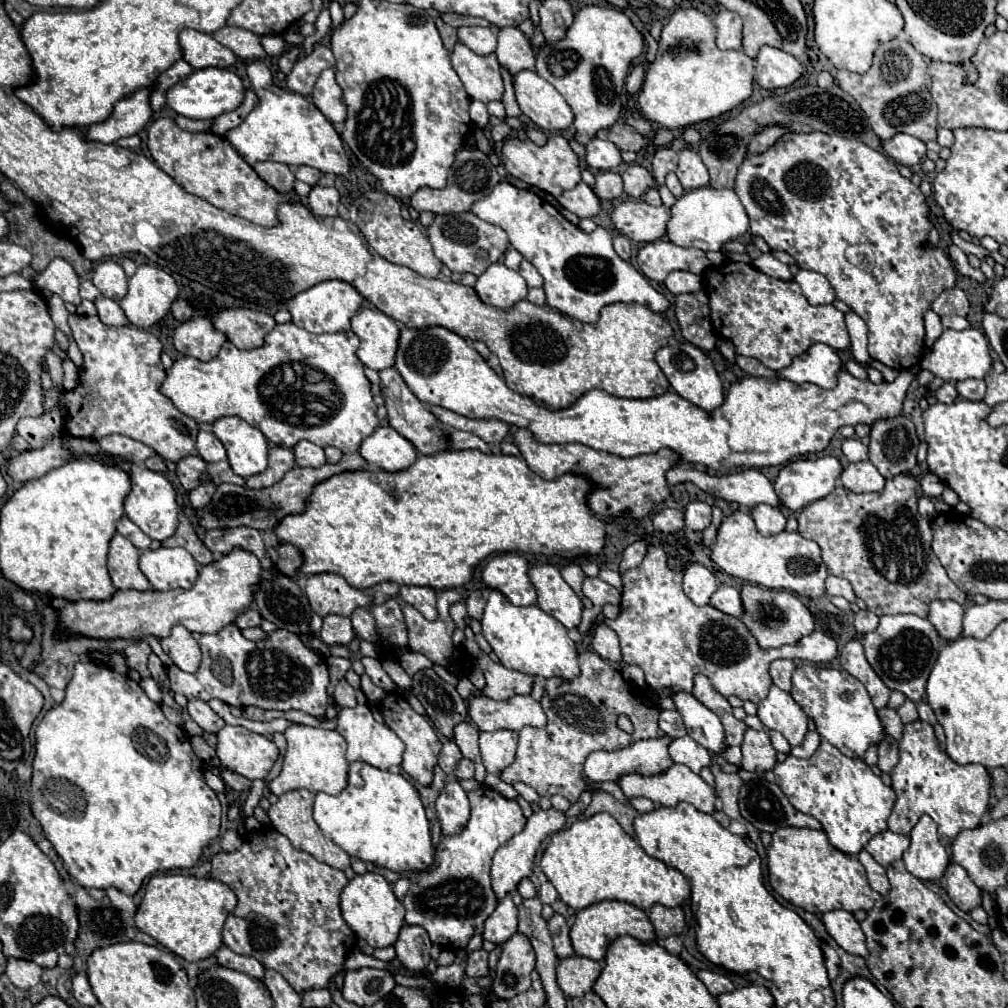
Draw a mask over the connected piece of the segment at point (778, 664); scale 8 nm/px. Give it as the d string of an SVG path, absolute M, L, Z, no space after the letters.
M775 660L769 668L771 672L771 678L773 678L773 684L779 686L781 690L789 692L791 690L791 676L795 672L795 662L793 660Z

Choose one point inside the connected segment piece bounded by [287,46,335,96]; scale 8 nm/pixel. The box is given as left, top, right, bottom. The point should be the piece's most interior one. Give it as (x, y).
(306, 71)

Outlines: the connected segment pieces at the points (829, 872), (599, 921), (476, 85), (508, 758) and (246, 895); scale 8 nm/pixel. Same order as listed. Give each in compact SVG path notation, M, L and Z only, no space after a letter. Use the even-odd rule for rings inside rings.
M779 828L773 834L769 846L769 884L793 906L799 906L813 914L825 914L837 908L847 912L871 910L873 904L881 898L869 882L865 868L857 856L847 856L833 848L827 836L821 830L811 828Z
M605 900L605 902L597 902L589 908L579 910L575 914L575 924L571 926L571 932L569 932L575 954L591 958L591 960L603 960L611 942L619 936L633 936L641 942L651 942L651 940L655 940L655 930L643 910L639 910L627 902Z
M457 44L451 56L451 62L467 94L473 100L481 100L485 104L493 100L501 100L503 80L501 80L501 72L499 72L495 54L479 56L471 52L467 46Z
M495 730L495 732L479 734L481 758L487 772L499 776L515 760L517 740L519 740L519 734L513 730Z
M265 828L249 832L239 850L231 854L219 852L213 856L211 878L227 884L237 896L237 906L227 916L223 926L223 944L227 948L239 954L255 956L265 968L277 970L299 994L327 988L333 976L341 972L343 962L357 940L339 910L339 894L347 884L343 870L335 870L329 864L317 862L311 854L293 848L293 844L277 830Z

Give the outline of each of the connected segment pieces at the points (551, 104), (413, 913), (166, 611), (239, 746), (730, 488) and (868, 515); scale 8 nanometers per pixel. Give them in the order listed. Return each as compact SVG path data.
M519 72L519 76L513 78L513 88L521 112L529 116L541 130L567 130L573 124L573 110L565 98L547 80L539 78L537 72Z
M487 786L469 792L471 818L457 836L441 836L437 866L399 878L393 884L397 900L405 906L405 922L427 930L433 944L443 950L463 950L473 934L483 932L483 922L495 910L497 898L491 890L491 858L495 850L525 826L525 816L515 800L509 800Z
M235 548L229 554L221 556L219 560L203 566L199 570L199 576L197 576L195 584L189 590L183 590L183 588L175 588L175 590L169 590L169 592L117 590L109 600L77 600L77 602L71 602L65 608L61 608L59 614L61 614L61 624L65 624L71 634L83 634L83 636L91 636L91 638L127 638L127 640L129 638L141 638L141 636L165 638L165 636L169 636L169 632L175 624L183 624L189 632L195 632L195 634L215 634L223 626L235 622L237 616L247 612L249 606L255 600L259 584L263 580L273 580L273 578L275 578L275 572L265 570L259 564L259 558L255 554L251 554L249 550L243 550L243 548Z
M223 726L217 732L217 740L221 766L249 780L263 780L279 758L279 748L273 740L241 726Z
M675 464L675 466L671 466L667 470L665 478L667 478L669 484L681 484L681 482L687 482L689 480L695 486L699 486L701 490L709 492L709 494L715 494L715 496L719 496L723 500L737 502L737 504L743 504L743 506L749 506L749 508L753 508L757 504L769 504L773 508L781 508L781 500L779 500L779 496L775 492L771 480L767 476L763 476L759 470L755 470L755 468L741 470L741 472L735 472L735 474L725 474L725 476L709 476L709 474L701 472L701 470L695 470L695 468L689 468L687 470L687 468L681 468L681 466Z
M899 474L887 480L881 494L855 494L843 486L837 486L829 496L805 506L799 516L799 534L811 538L819 544L823 560L833 576L851 582L855 594L865 600L867 608L877 614L917 614L925 618L929 614L929 604L933 600L953 600L963 604L967 600L965 592L959 590L947 576L945 568L939 564L931 550L933 530L929 530L929 520L917 512L917 480L911 474Z

